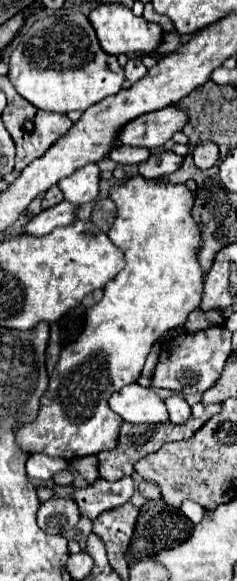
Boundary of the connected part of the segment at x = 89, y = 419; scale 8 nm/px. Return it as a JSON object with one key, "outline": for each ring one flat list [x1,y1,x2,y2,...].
{"outline":[[134,176,114,184,110,188,110,198,116,204,116,220,108,232,108,238,124,250,126,268,104,286,104,298,86,312,86,328,80,338,62,350,60,360,50,374,48,390,40,398,38,418,16,430,16,444,26,454,44,452,46,456,74,460,102,450,112,450,116,446,118,426,122,420,110,410,106,400,112,392,138,380,154,342,164,332,184,326,188,314,200,306,204,294,204,272,200,262,196,262,196,248,200,248,200,226,192,218,194,192,188,190,186,184]]}

